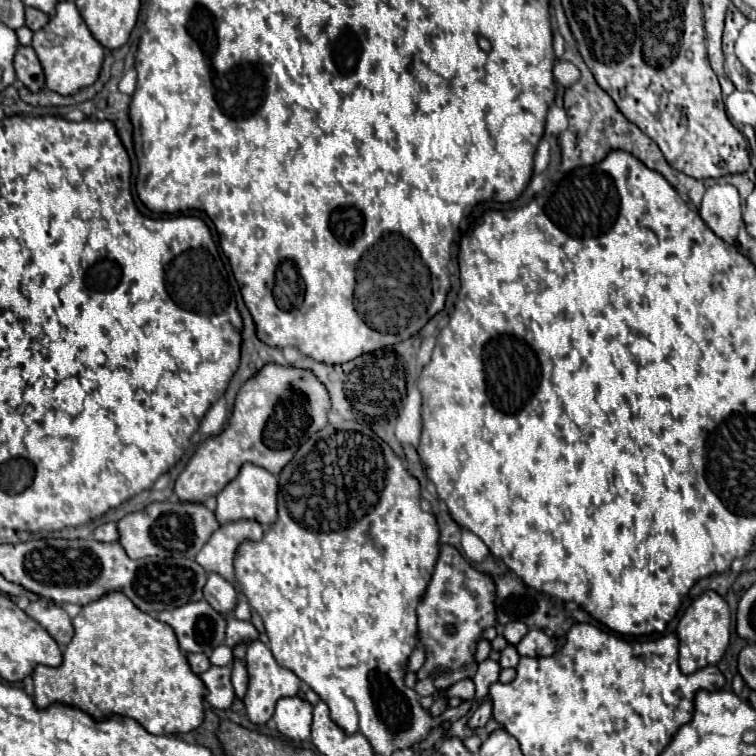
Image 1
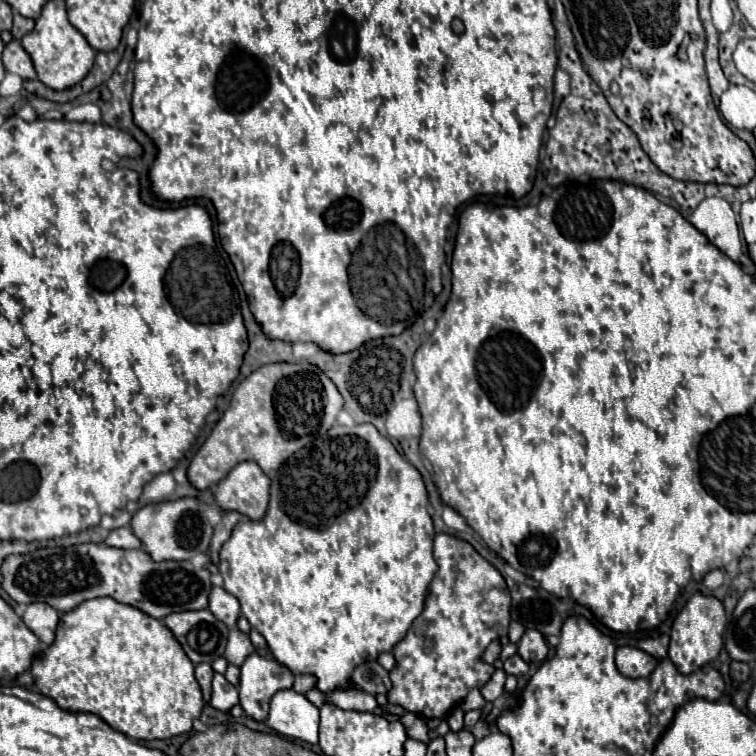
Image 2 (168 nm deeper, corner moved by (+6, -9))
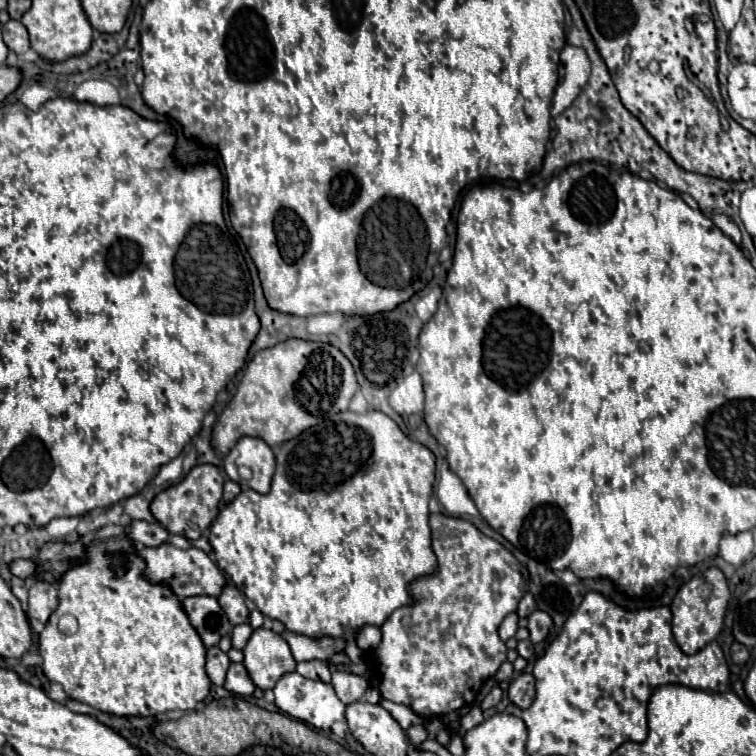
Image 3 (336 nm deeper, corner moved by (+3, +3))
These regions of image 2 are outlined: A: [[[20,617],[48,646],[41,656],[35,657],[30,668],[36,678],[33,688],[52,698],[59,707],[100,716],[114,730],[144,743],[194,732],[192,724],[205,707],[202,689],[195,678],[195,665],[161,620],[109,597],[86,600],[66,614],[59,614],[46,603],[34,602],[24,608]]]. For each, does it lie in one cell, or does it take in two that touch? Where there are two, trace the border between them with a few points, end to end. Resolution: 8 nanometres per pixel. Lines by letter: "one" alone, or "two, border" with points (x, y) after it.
A: two, border (60, 614), (55, 638), (48, 647)

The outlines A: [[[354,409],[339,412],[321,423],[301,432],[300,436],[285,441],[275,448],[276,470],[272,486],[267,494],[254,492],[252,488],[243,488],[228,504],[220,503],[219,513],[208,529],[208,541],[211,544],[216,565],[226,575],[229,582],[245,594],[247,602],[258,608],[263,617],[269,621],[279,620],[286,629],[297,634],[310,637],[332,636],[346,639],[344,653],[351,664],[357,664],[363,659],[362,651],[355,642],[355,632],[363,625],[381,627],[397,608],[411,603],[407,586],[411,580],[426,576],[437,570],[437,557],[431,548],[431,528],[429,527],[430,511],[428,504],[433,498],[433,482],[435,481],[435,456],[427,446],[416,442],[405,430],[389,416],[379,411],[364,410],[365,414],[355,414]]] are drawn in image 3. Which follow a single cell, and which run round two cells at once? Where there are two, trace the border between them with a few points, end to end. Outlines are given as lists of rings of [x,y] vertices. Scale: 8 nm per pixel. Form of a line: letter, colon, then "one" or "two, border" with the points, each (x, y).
A: one

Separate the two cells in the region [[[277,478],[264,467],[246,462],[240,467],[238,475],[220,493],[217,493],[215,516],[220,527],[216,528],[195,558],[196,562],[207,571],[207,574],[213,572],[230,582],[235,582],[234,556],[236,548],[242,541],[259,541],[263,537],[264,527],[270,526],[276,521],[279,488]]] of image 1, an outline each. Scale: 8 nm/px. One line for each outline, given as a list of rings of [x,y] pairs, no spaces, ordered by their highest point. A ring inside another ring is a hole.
[[[246,462],[240,467],[238,475],[217,493],[217,507],[215,516],[220,525],[239,521],[240,519],[252,519],[262,526],[270,526],[277,518],[277,494],[279,481],[277,476],[269,473],[264,467]]]
[[[240,519],[220,525],[198,552],[195,560],[207,571],[207,574],[216,573],[234,583],[236,548],[242,541],[259,541],[264,531],[264,526],[252,519]]]

